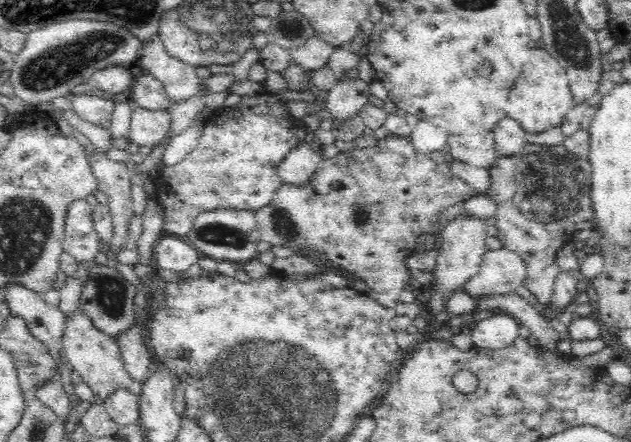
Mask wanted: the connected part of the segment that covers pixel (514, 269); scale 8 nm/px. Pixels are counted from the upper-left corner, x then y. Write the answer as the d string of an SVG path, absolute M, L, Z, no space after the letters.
M503 247L489 249L483 255L479 272L462 290L476 299L511 294L523 286L527 273L525 261L516 252Z

